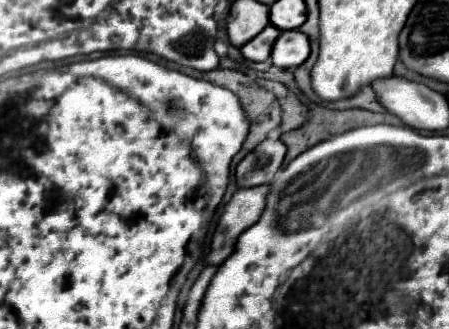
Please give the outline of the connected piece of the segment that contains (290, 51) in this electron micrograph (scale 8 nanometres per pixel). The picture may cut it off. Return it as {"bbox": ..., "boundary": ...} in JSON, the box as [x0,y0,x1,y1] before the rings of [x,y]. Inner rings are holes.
{"bbox":[271,30,311,68],"boundary":[[[287,30],[281,32],[281,36],[277,38],[271,52],[271,60],[279,68],[295,68],[309,58],[309,52],[311,48],[309,48],[307,34],[299,30]]]}

